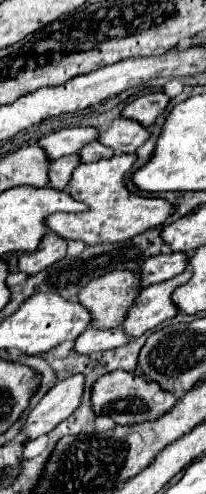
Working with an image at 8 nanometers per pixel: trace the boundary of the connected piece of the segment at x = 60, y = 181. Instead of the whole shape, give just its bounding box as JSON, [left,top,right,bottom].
[49,154,79,190]

